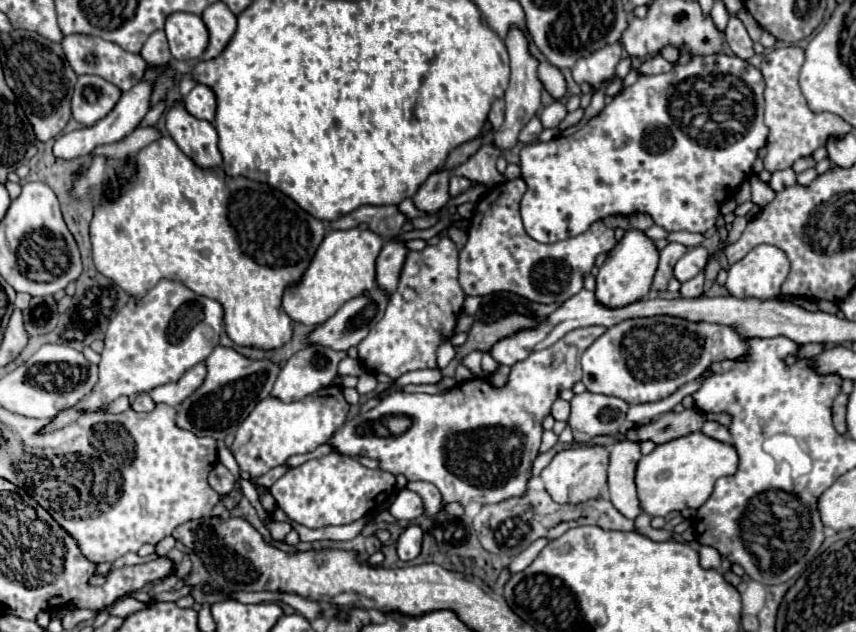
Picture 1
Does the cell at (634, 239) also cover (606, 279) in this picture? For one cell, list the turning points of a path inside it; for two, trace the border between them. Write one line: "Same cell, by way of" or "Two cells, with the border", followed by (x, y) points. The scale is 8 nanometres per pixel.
Same cell, by way of (615, 263)

